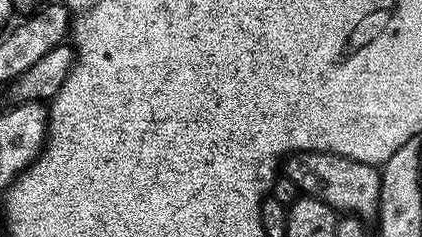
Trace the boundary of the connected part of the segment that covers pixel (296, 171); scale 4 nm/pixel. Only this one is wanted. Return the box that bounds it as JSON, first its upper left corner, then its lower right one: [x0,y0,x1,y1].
[285,150,383,220]

